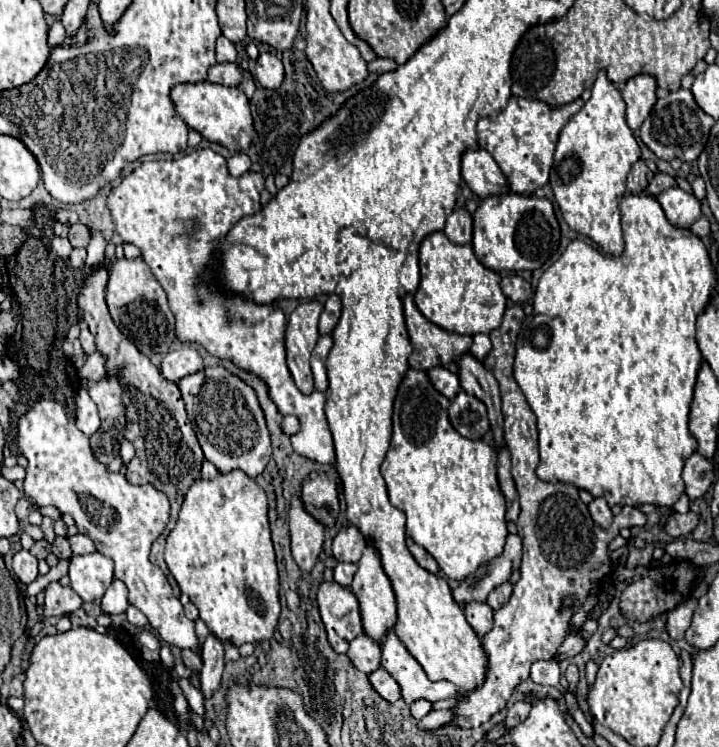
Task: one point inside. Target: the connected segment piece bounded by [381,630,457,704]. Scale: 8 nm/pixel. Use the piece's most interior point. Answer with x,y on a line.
414,683

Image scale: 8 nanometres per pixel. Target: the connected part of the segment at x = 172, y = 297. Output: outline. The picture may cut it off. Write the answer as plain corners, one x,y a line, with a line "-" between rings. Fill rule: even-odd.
201,148
193,150
191,154
175,160
151,160
141,162
129,176
121,180
119,186
115,186
107,196
107,208
111,212
111,218
115,222
115,228
123,242
131,242
141,250
143,260
149,264
153,276
159,280
159,284
165,288
169,306
177,318
177,338
183,342
199,342
207,348
209,354
231,360
243,370
249,370
257,374
259,378
265,378
269,386
269,396
277,404
281,414
295,414
301,422
299,434
291,436
291,444
297,450
297,454
315,460
319,464
335,464
335,448
333,438
327,426
327,418
323,412
325,406
325,394
315,390
313,394
305,396
297,390
287,364
285,364
285,316
279,310
277,304
271,306
249,306
249,302
233,302
233,298
205,298
205,302
197,302
201,294
193,290
193,274
197,274
197,266
201,262
209,262
213,258
213,250
219,246
221,238
245,216
255,214
261,210
259,206
259,192
265,188
265,180
257,172
245,172
239,178
233,178
227,172
227,162
221,154

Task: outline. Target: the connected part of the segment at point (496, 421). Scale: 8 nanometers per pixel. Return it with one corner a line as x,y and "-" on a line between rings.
465,354
459,360
459,380
461,388
467,394
473,394
479,398
489,412
489,422
491,430
497,442
497,450
503,446
503,414
501,414
501,396
499,396
499,384
495,376
481,364
477,362
471,354

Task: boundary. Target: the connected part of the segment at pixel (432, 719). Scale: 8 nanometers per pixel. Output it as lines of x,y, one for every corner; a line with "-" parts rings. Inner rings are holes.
431,710
427,716
423,716
419,720
419,726
429,730
429,728
437,728
437,726
447,724
453,718
455,718
455,712
449,712
449,710

